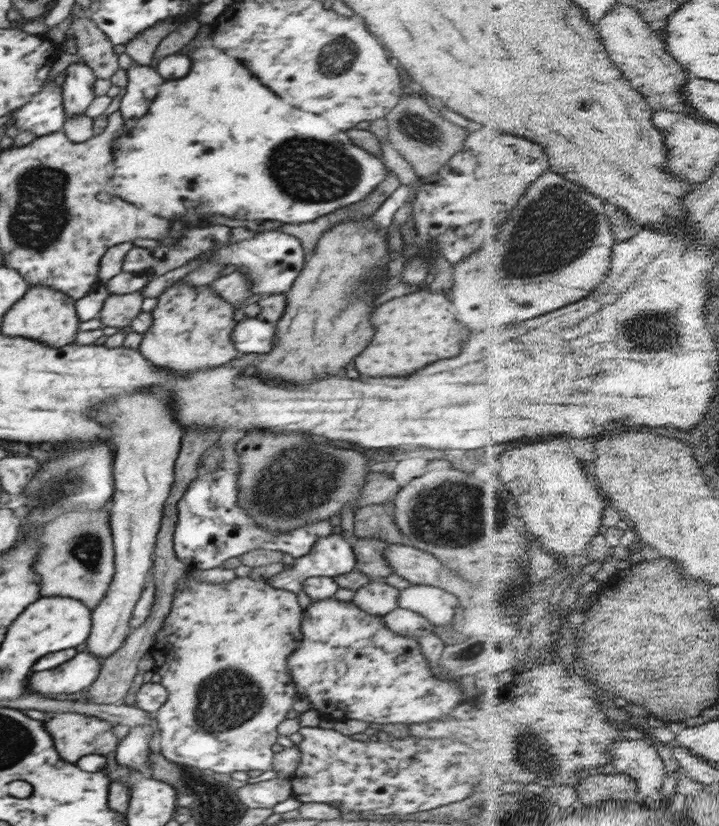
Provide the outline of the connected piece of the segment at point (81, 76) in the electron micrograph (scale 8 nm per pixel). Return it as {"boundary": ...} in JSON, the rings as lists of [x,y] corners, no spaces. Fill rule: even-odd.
{"boundary":[[[72,63],[66,68],[62,87],[63,107],[67,117],[86,115],[95,98],[93,70],[85,63]]]}

